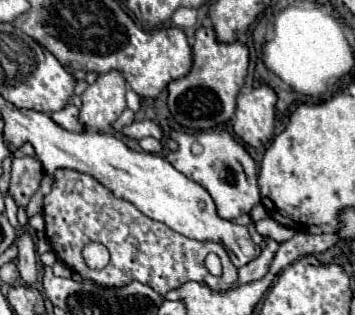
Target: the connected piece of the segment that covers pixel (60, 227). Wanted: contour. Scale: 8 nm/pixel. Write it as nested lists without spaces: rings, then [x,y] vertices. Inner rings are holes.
[[[59,168],[53,172],[55,184],[51,194],[45,196],[45,238],[51,252],[73,272],[79,272],[83,280],[93,280],[103,288],[121,288],[137,280],[149,284],[155,292],[165,294],[189,280],[203,282],[211,290],[233,290],[239,286],[237,268],[229,262],[223,246],[215,242],[197,242],[145,218],[131,202],[117,198],[109,188],[105,188],[97,178]],[[89,242],[101,242],[111,254],[111,262],[101,270],[91,270],[83,258],[81,250]],[[215,252],[223,264],[223,276],[211,276],[205,268],[205,256]]]

